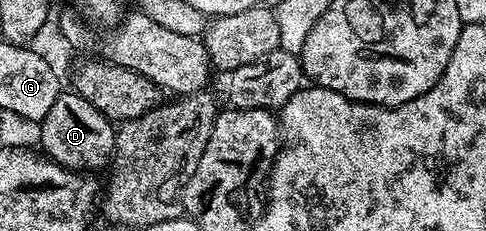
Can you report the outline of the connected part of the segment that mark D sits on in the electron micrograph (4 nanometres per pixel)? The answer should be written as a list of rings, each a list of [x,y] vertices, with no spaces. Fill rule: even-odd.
[[[74,91],[61,92],[59,99],[55,99],[51,111],[47,111],[47,115],[39,122],[39,129],[42,145],[40,148],[44,156],[64,169],[97,171],[93,169],[104,170],[110,164],[115,140],[114,122]]]

